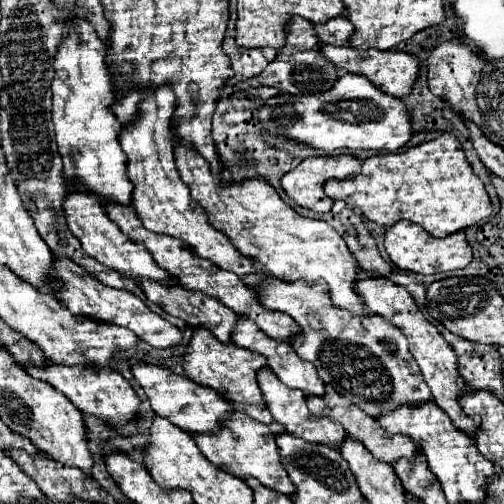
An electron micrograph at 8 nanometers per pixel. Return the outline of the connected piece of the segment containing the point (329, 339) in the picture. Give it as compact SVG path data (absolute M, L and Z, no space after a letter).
M268 279L258 297L262 305L290 315L302 327L302 333L292 341L294 351L316 365L326 385L332 385L340 397L350 399L370 417L378 419L396 407L420 407L432 401L430 387L422 379L404 333L378 315L352 315L334 307L324 281L308 285Z

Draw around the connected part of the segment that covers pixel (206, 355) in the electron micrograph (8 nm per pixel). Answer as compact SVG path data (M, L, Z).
M196 329L186 355L184 355L184 369L186 369L186 377L192 379L198 385L210 387L214 391L218 391L226 401L232 403L240 403L240 405L250 405L250 403L264 403L260 385L256 381L256 373L266 367L264 357L260 357L258 353L248 353L248 349L240 349L234 343L232 345L220 345L220 341L216 341L216 337L212 337L212 333L208 333L208 329Z

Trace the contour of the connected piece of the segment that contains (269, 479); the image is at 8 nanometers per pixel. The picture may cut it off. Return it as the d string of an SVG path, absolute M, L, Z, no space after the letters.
M236 411L232 413L232 421L228 421L228 429L224 429L224 433L216 433L216 437L194 437L194 441L198 449L202 451L202 455L218 469L232 473L234 477L244 479L244 481L248 477L254 477L268 489L284 493L288 497L296 493L296 485L290 481L286 469L280 463L276 435L270 433L270 429L264 423L252 421L248 415Z

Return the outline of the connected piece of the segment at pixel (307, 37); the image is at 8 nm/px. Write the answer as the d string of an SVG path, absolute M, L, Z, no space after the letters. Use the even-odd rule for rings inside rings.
M302 17L292 19L288 25L288 33L286 33L286 45L278 51L276 59L272 63L268 63L268 67L258 77L248 79L250 87L270 85L270 87L276 87L276 89L292 93L292 95L318 93L318 91L330 89L332 81L338 77L338 73L330 61L324 61L324 57L320 57L318 43L320 41L318 41L314 25L310 21L306 21Z

